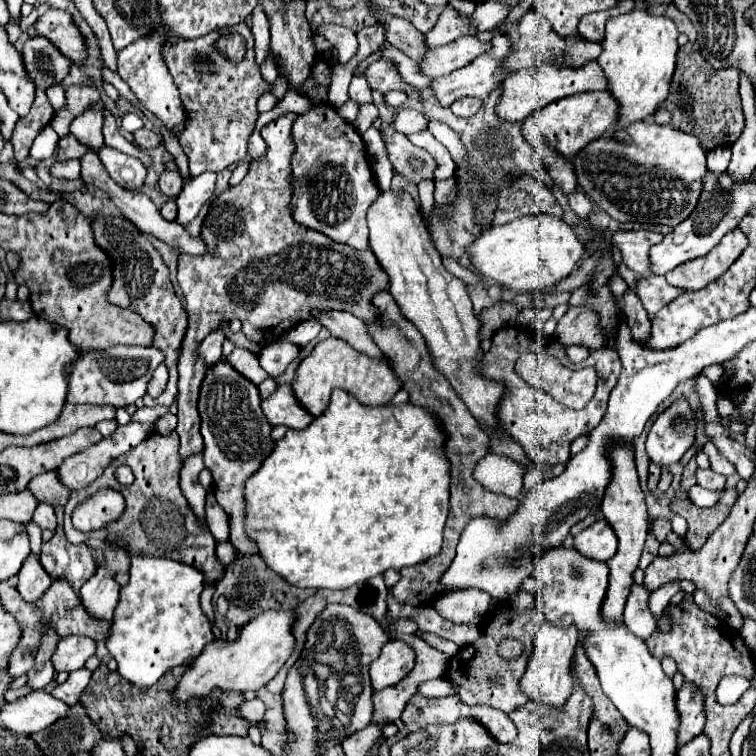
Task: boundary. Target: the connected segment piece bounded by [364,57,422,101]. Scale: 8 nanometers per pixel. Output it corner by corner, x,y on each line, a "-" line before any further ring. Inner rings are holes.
382,57
380,61
368,65
368,69
366,69
364,73
366,73
366,77
368,77
370,87
376,89
376,91
380,91
380,93
386,93
386,91
398,89
398,91
410,93
416,101
422,101
420,91
404,81
404,77
398,73
398,67
396,67
396,63
394,63
392,59

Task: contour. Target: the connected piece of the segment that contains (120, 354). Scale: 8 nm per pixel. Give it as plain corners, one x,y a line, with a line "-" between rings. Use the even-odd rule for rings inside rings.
116,345
110,349
104,349
100,353
96,351
82,351
80,359
74,365
74,371
70,375
70,387
68,387
68,401
70,403
98,403
98,405
116,405
126,407
136,403
144,393
146,385
152,379
154,369
164,361
162,353
156,347
136,347
136,345

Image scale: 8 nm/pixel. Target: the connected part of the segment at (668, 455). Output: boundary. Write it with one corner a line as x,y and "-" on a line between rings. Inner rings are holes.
678,399
654,421
646,439
648,457
660,467
678,463
680,457
692,447
694,427
696,417
692,415
688,401

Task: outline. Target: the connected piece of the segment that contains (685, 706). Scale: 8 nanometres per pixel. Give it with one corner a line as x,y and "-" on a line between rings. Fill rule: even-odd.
684,681
684,685
678,691
678,707
682,719
680,745
684,745
704,731
704,721
706,721
704,693
700,693
696,685
688,685
688,681

